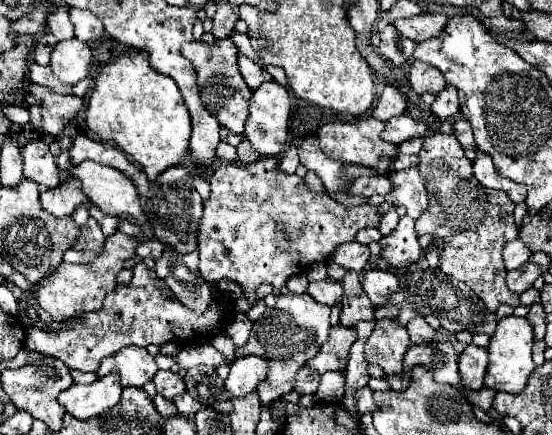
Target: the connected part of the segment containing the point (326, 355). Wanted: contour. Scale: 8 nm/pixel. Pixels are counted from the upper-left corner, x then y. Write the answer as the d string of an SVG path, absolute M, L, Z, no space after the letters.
M332 327L330 329L330 339L320 347L316 357L312 357L306 367L322 373L328 371L344 371L350 355L350 347L356 341L356 331L348 327Z

